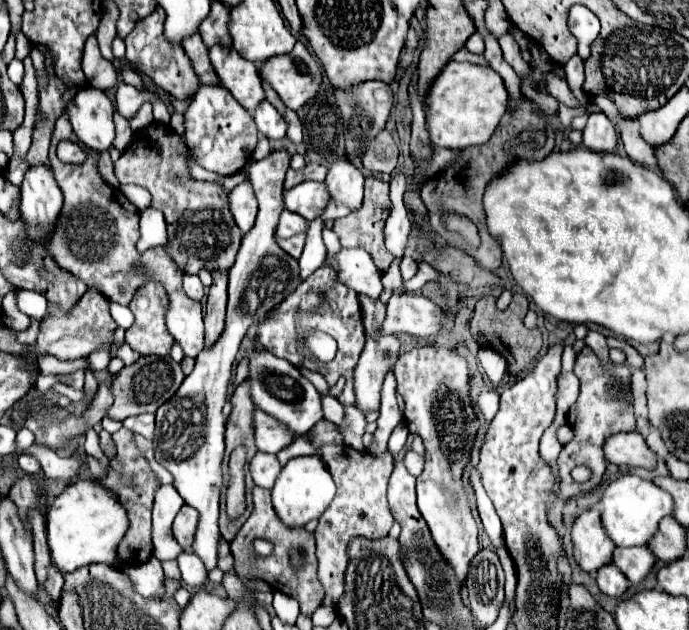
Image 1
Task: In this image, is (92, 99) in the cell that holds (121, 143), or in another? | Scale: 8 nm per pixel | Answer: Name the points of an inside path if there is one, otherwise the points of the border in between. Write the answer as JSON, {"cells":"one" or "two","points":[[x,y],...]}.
{"cells":"two","points":[[113,146],[113,142],[115,140],[115,124],[113,121],[113,117],[116,112]]}

